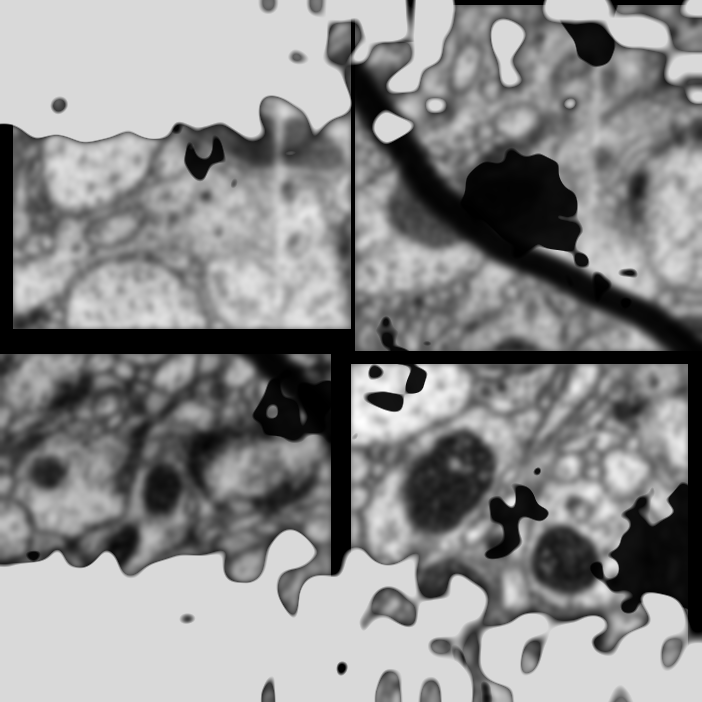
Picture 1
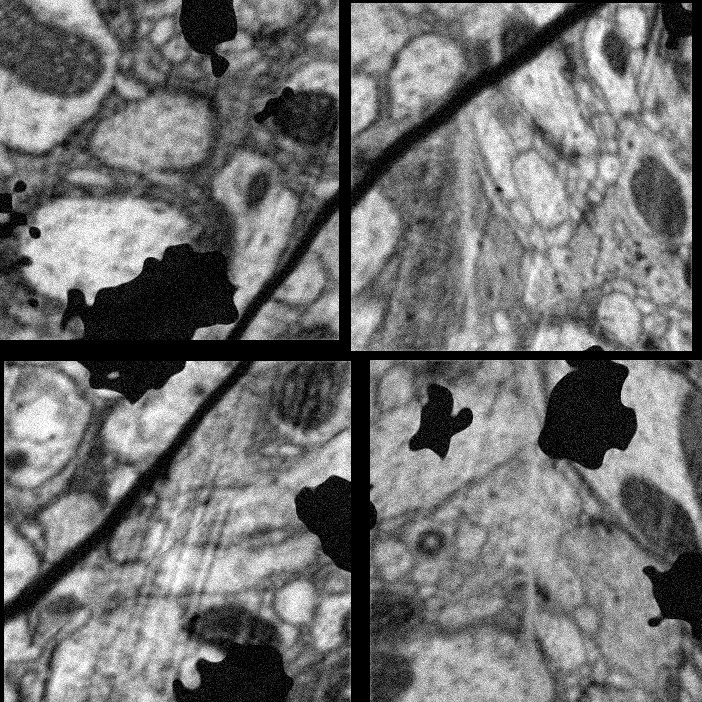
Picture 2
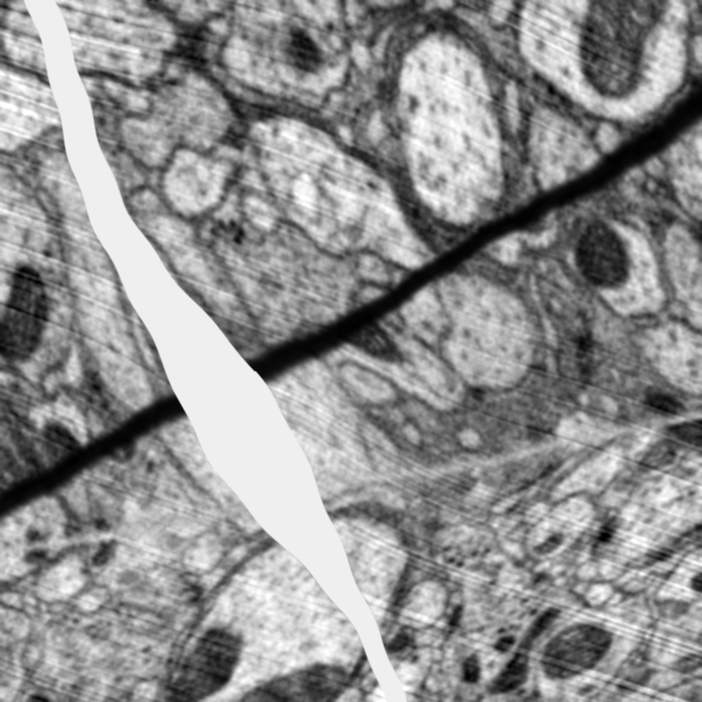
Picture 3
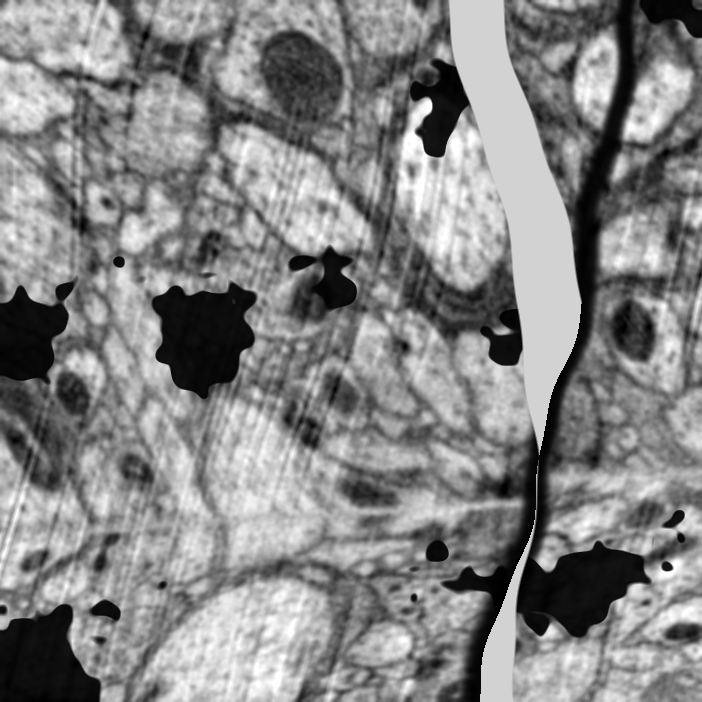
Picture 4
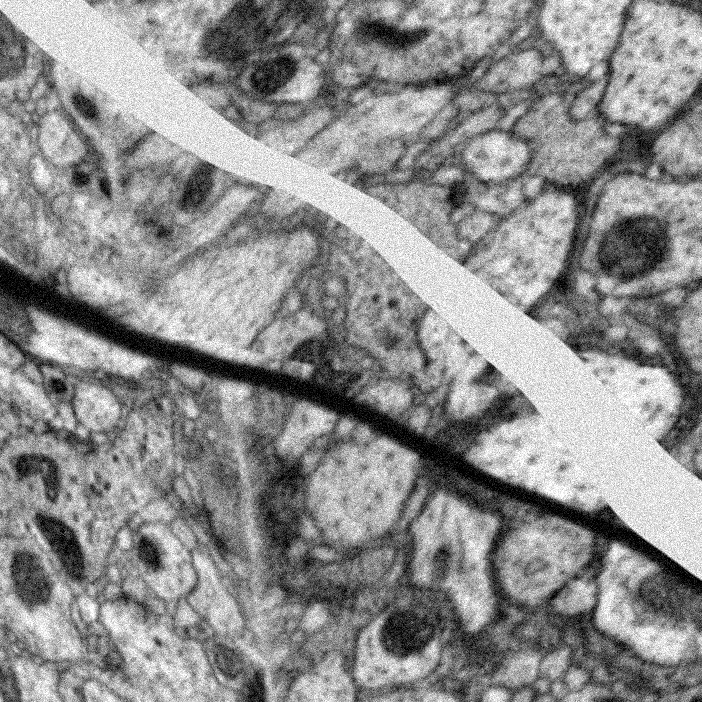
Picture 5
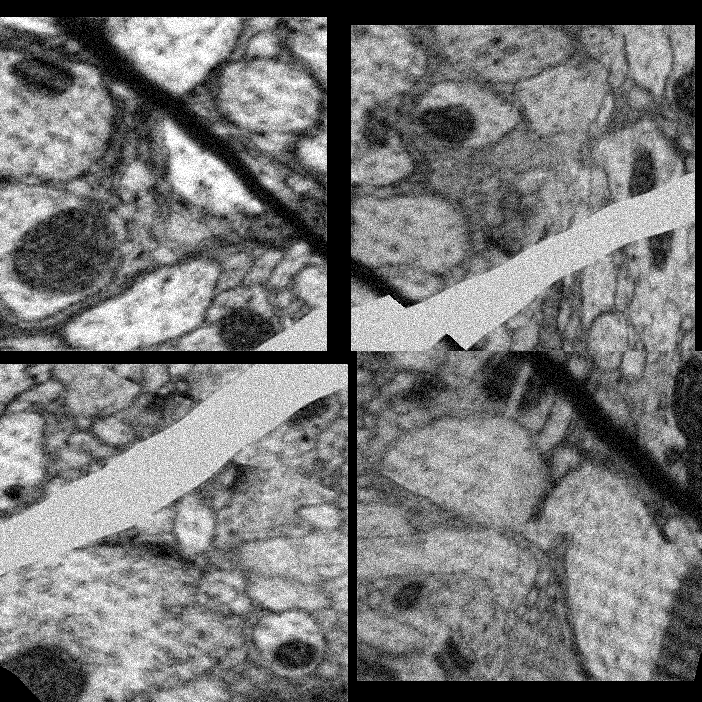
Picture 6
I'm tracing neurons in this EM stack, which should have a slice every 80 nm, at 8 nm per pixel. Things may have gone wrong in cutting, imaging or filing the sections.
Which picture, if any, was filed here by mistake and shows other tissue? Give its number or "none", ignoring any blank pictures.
1

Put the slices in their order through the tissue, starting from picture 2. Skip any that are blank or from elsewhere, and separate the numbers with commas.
2, 3, 5, 4, 6

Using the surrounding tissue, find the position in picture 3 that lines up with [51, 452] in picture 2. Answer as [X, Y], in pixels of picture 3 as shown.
[264, 65]

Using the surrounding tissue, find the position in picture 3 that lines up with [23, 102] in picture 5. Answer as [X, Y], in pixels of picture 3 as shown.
[32, 624]

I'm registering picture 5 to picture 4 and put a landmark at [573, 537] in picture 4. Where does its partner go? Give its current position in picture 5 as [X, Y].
[191, 601]

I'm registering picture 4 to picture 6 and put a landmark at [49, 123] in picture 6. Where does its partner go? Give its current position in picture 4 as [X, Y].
[389, 22]

